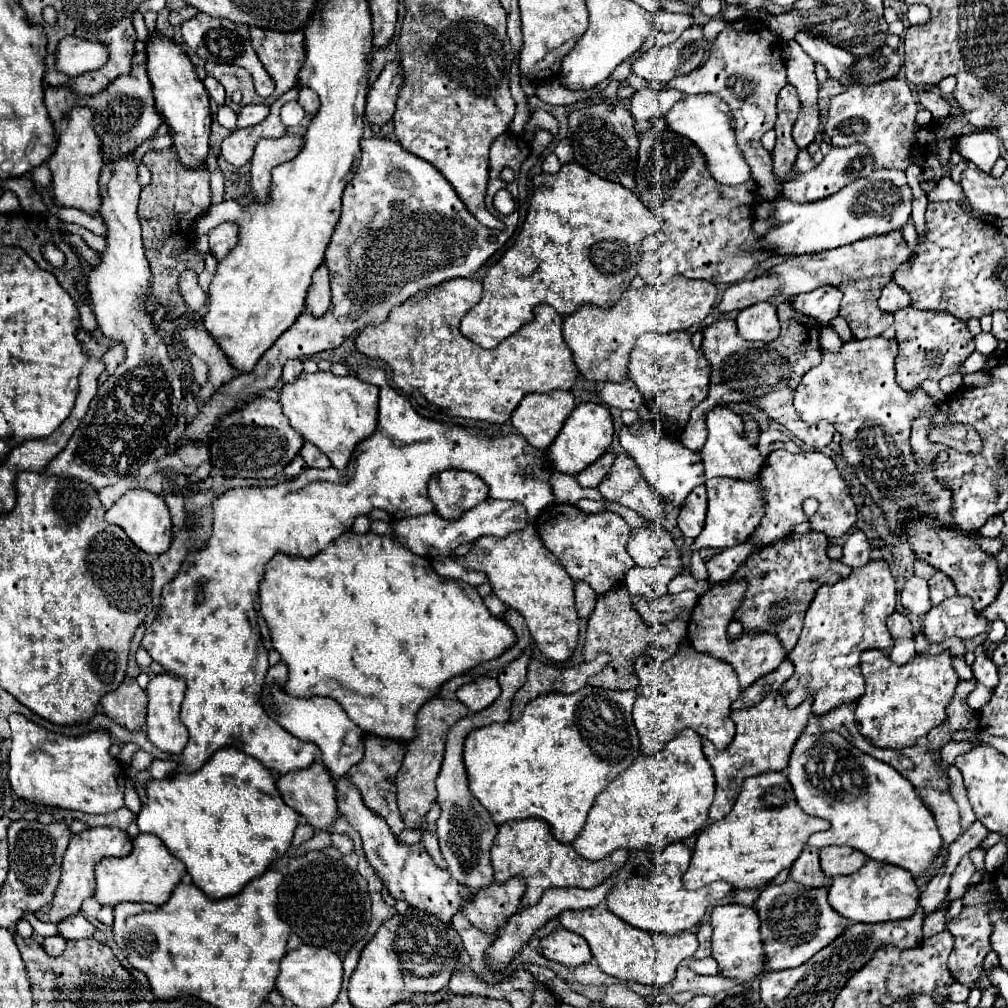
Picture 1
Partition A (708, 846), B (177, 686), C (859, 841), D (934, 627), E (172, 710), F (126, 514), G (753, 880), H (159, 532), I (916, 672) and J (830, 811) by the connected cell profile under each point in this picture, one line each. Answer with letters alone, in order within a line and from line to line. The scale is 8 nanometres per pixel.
A G
B E
C J
D
F H
I

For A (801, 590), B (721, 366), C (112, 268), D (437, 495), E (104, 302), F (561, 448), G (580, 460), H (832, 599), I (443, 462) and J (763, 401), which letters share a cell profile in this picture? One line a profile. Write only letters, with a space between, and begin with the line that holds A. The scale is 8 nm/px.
A
B J
C E
D
F G
H
I

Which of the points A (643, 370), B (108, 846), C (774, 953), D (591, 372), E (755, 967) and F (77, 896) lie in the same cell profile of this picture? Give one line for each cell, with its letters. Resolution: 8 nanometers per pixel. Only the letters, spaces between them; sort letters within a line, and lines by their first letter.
A
B F
C
D
E

